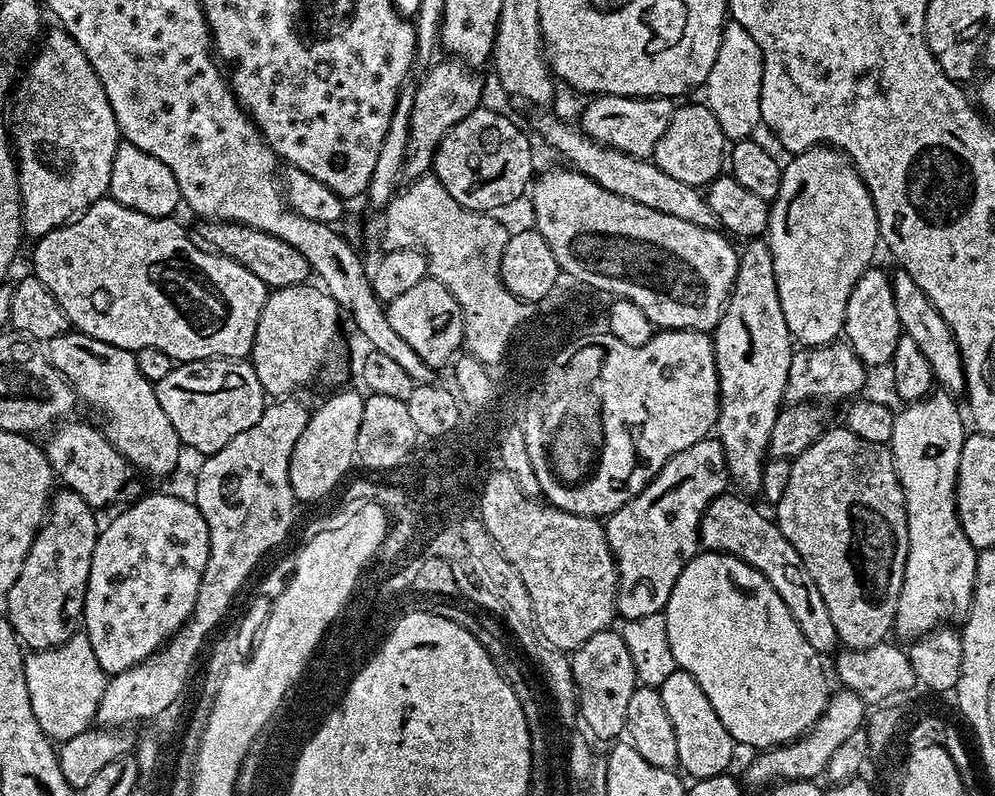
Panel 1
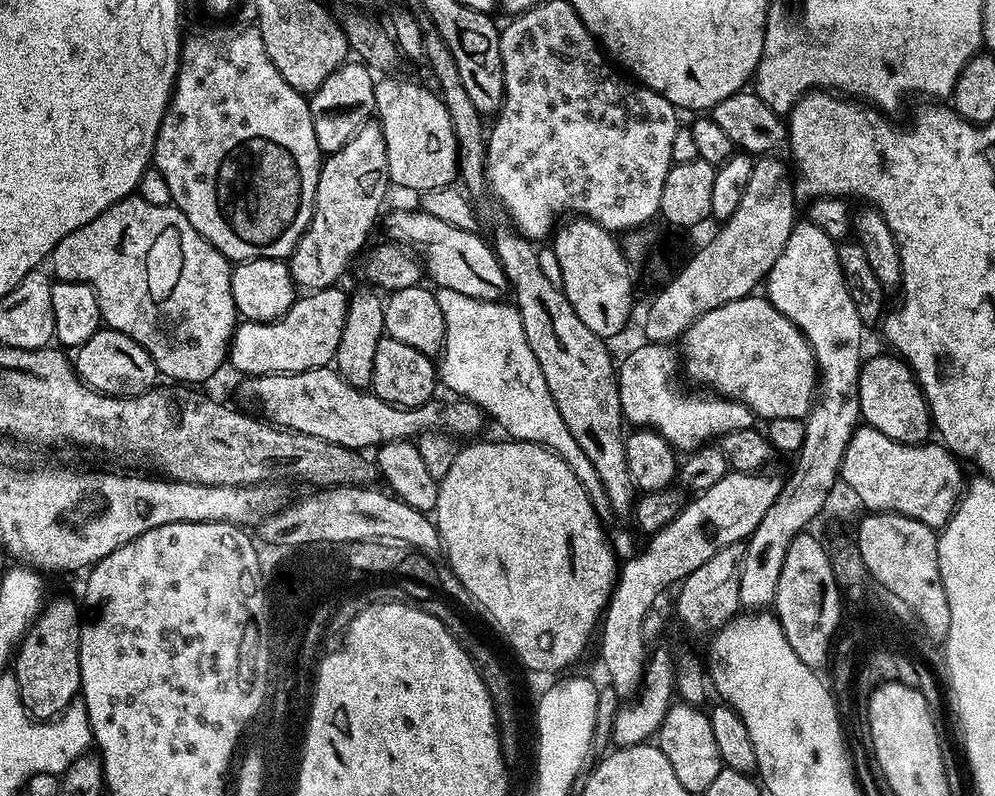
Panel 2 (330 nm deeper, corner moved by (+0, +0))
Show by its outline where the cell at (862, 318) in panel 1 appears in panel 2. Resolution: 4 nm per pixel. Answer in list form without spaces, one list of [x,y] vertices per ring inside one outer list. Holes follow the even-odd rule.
[[[895,354],[888,356],[872,356],[860,365],[860,377],[858,378],[858,402],[860,403],[860,415],[867,427],[886,434],[886,438],[894,438],[904,444],[918,444],[929,439],[928,428],[933,427],[931,415],[928,411],[928,403],[924,400],[924,392],[920,383],[912,374],[912,369]]]

